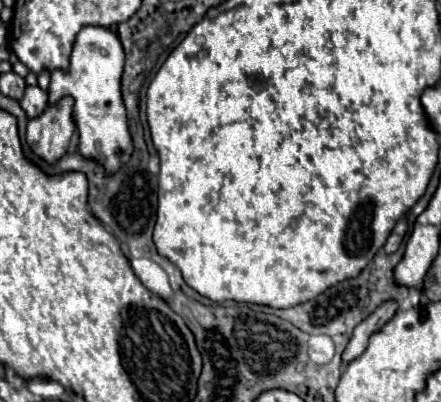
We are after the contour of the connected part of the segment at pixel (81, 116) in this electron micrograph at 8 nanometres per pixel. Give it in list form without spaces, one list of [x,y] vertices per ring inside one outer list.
[[[84,27],[76,39],[70,69],[54,71],[48,85],[48,103],[54,105],[62,97],[72,97],[72,117],[78,129],[78,153],[106,167],[106,175],[124,167],[134,151],[128,131],[126,109],[120,93],[120,77],[124,67],[124,49],[120,39],[104,27]]]

